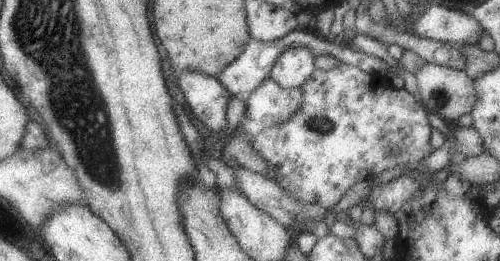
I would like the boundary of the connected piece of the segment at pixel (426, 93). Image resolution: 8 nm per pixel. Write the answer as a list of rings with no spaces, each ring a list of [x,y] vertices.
[[[425,63],[414,73],[416,87],[420,93],[420,101],[429,114],[434,114],[442,123],[457,120],[459,116],[469,113],[473,106],[475,95],[473,94],[472,80],[463,71],[445,66],[436,66],[434,63]]]

